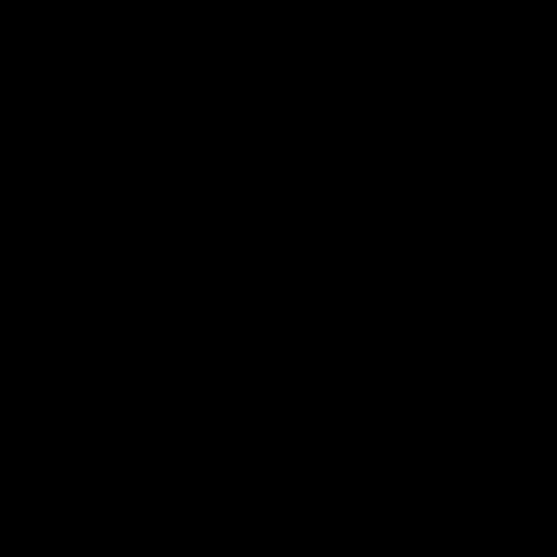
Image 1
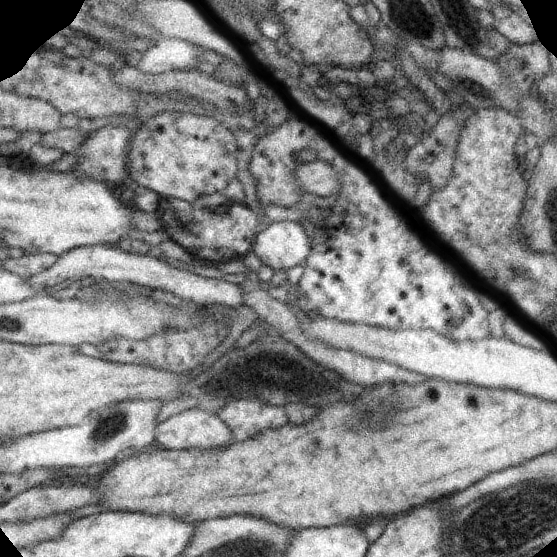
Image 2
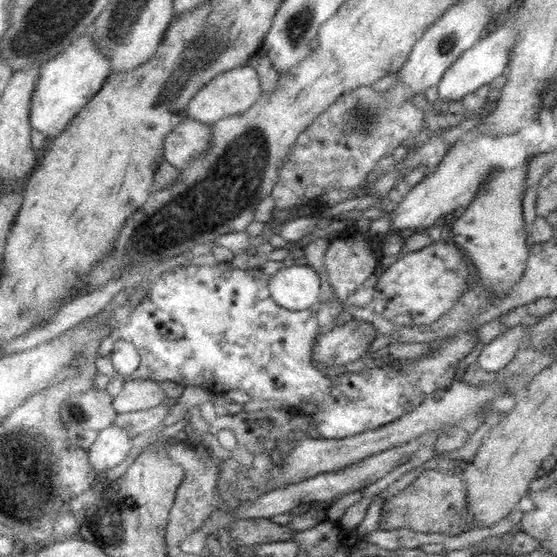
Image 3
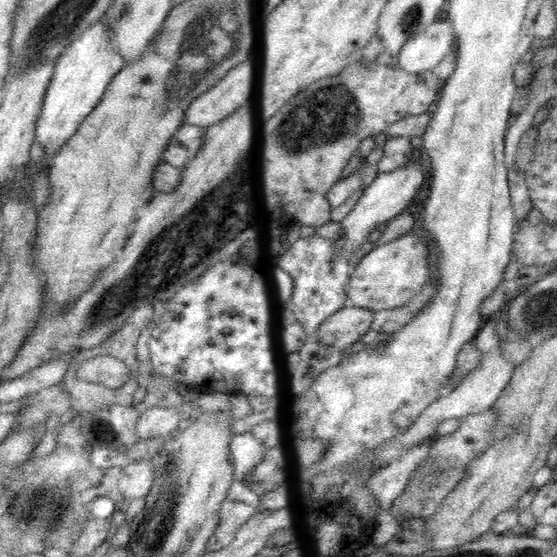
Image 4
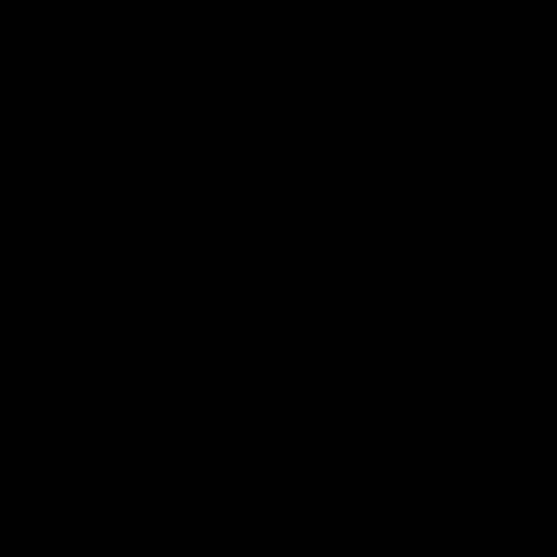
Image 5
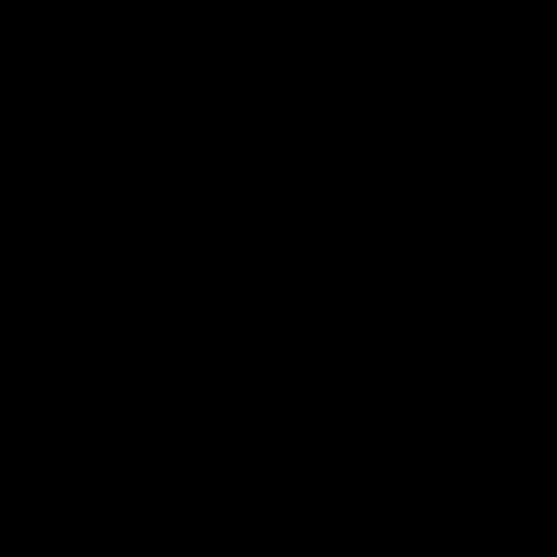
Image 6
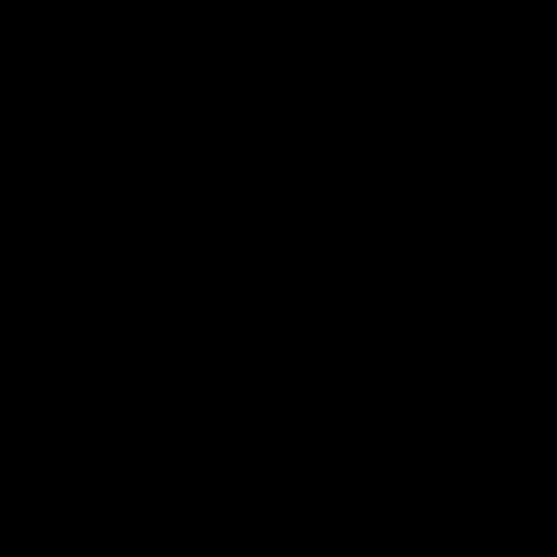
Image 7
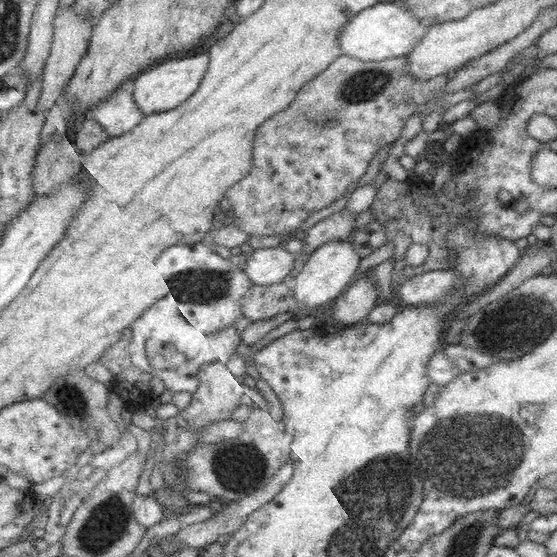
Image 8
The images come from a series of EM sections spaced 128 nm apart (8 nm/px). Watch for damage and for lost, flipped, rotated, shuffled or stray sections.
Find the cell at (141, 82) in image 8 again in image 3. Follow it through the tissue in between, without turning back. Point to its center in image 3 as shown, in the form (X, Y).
(236, 92)

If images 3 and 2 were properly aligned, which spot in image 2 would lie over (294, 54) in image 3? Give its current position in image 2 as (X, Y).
(115, 423)

